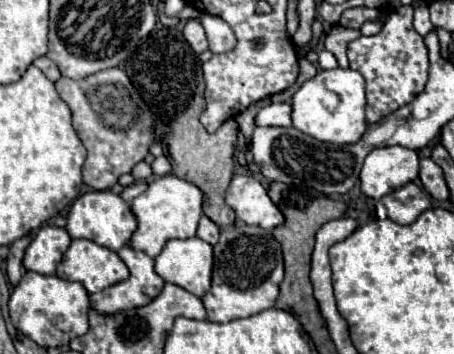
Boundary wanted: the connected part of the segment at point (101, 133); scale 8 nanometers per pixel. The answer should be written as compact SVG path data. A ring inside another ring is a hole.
M104 69L86 79L74 81L60 77L56 81L60 99L72 111L72 125L84 143L88 157L82 165L84 185L96 191L108 191L118 183L118 177L130 173L136 163L148 155L148 147L156 143L152 115L148 105L132 87L128 75L122 69Z

